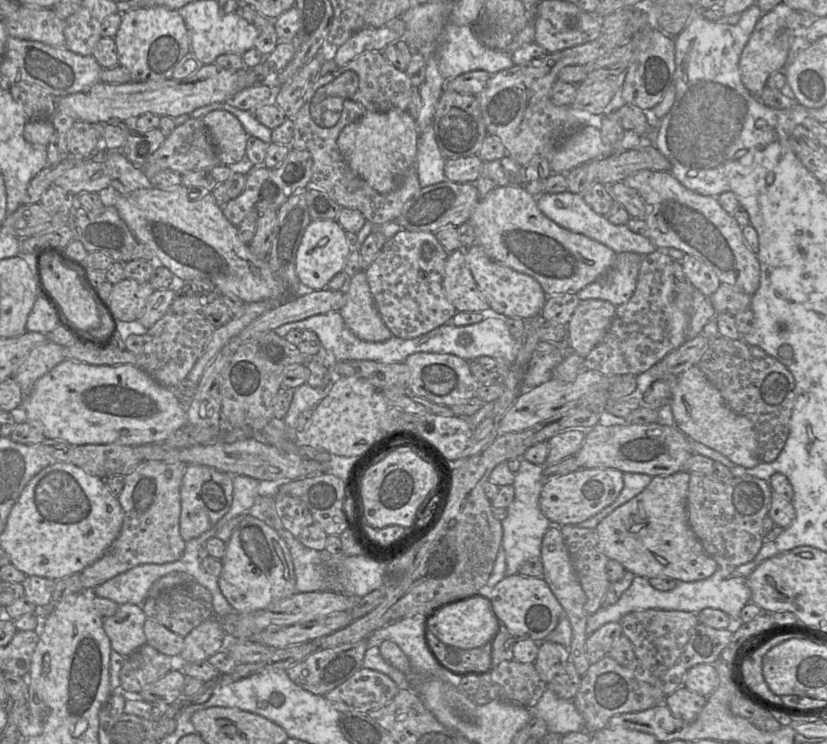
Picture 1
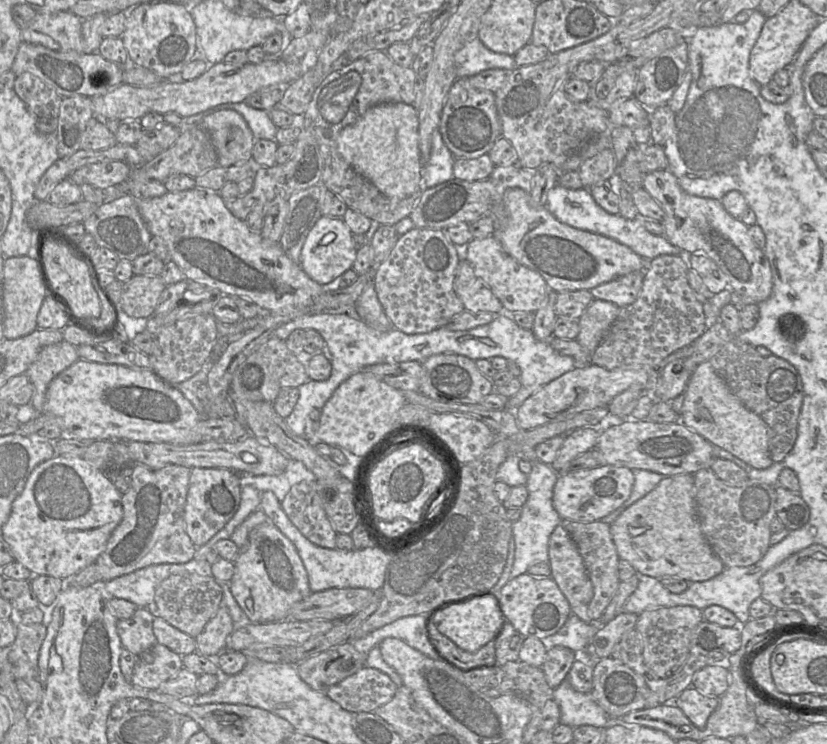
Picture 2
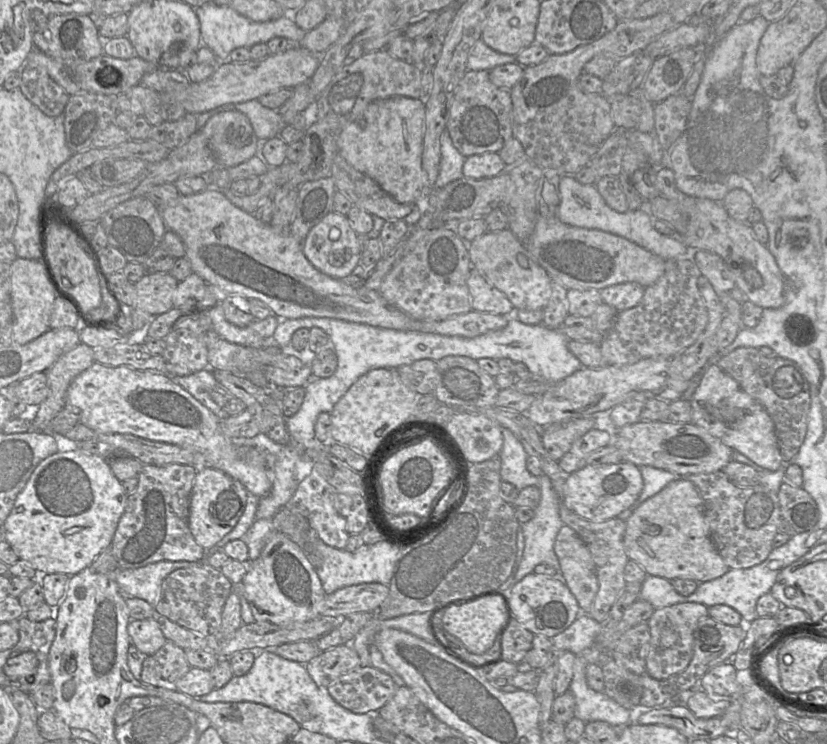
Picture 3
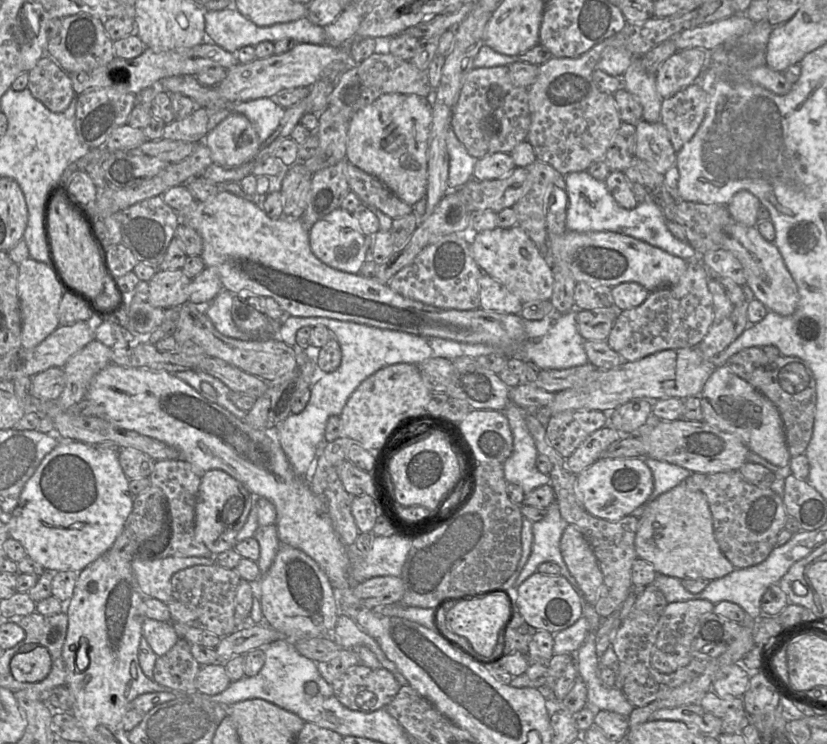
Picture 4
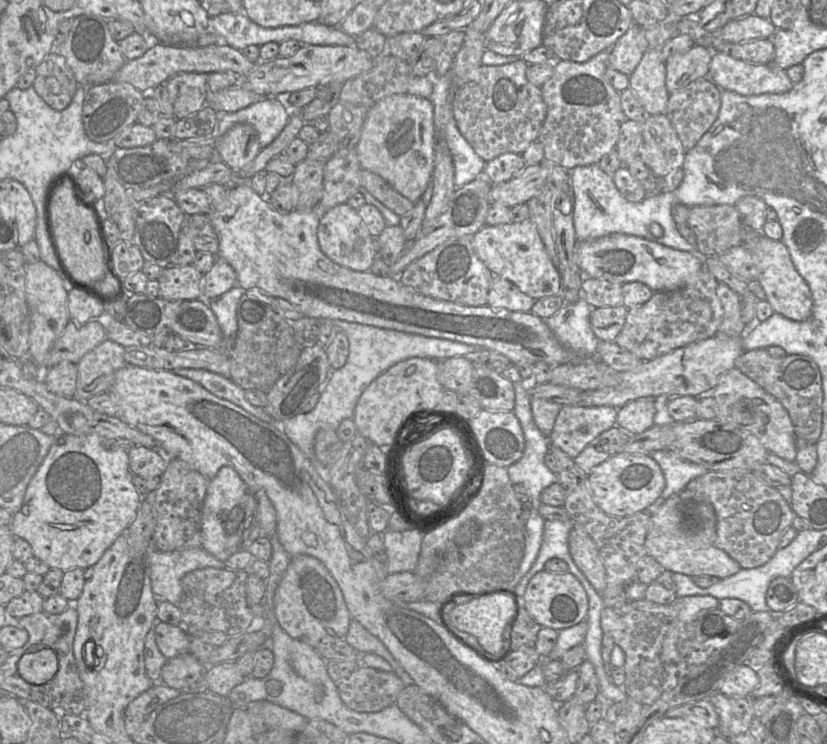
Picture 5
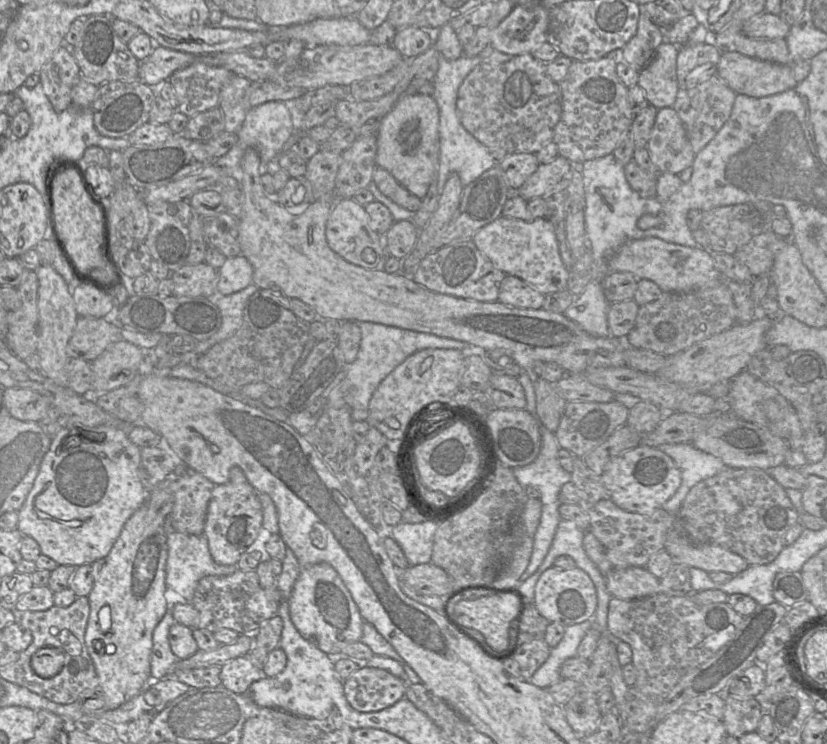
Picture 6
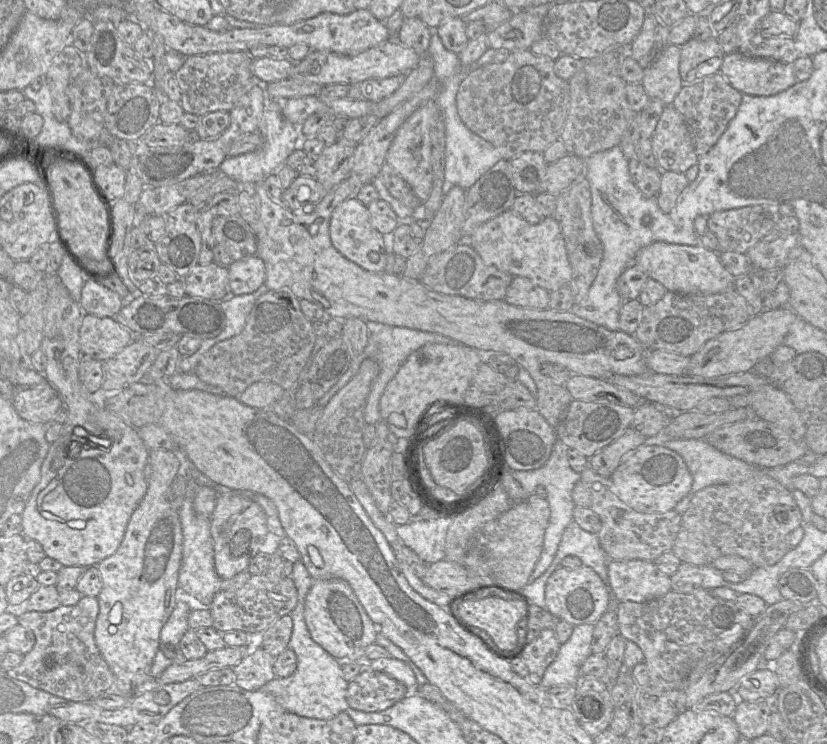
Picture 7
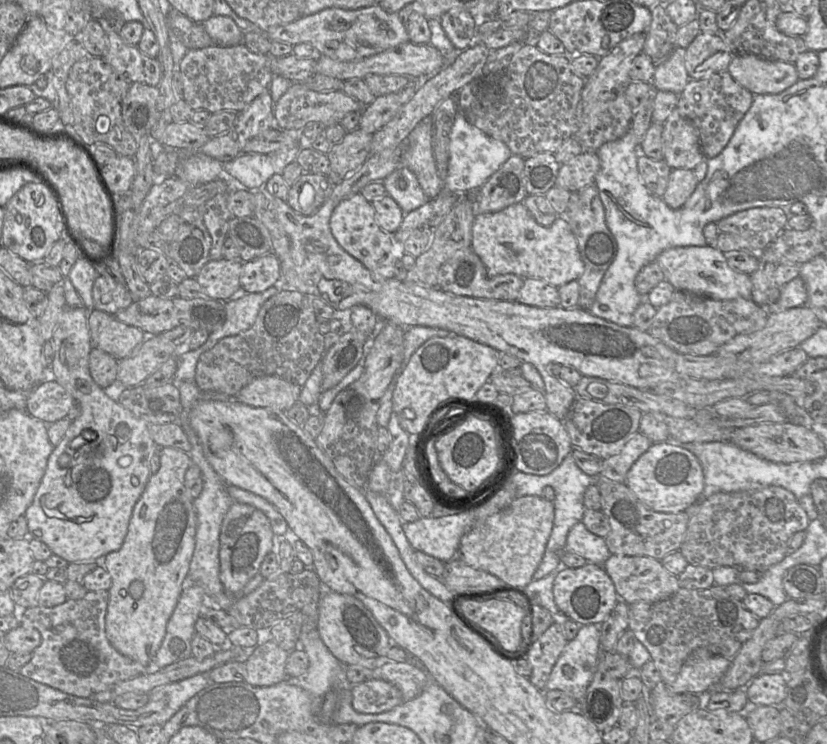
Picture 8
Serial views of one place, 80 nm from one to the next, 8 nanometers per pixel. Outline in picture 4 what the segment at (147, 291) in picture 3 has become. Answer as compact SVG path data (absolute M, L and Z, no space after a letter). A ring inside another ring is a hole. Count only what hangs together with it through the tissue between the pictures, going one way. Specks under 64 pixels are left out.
M181 269L158 270L148 281L148 302L163 309L180 307L188 302L187 288L190 281Z

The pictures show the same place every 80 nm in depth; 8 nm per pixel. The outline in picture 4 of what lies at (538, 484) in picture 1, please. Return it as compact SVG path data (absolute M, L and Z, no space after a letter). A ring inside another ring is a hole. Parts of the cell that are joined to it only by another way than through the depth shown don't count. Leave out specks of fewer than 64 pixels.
M553 502L547 508L547 513L542 520L533 522L533 542L531 554L512 587L516 587L518 595L519 586L533 573L537 572L538 566L543 562L555 562L563 575L581 595L580 588L574 577L568 571L564 562L560 540L568 522L561 516L557 502Z

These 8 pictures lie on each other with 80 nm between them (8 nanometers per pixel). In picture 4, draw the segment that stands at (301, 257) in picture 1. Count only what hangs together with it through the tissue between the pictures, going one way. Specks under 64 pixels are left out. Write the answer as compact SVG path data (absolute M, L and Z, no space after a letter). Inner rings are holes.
M338 208L317 221L309 231L313 254L327 266L339 271L358 274L367 260L365 235L353 214Z

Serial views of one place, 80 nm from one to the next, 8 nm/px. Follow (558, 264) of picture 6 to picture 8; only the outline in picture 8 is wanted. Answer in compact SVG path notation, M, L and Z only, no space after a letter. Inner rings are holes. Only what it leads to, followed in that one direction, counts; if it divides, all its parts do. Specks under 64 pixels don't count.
M522 202L498 212L476 215L471 232L471 248L490 276L515 274L523 279L543 280L560 287L578 280L584 273L584 262L569 224L558 217L550 226L542 226L535 221Z

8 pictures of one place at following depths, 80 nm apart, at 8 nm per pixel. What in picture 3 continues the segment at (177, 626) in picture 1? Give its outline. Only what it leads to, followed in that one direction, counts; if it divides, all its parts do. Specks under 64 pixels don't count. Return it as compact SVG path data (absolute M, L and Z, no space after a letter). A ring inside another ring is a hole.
M209 563L178 569L162 582L160 601L154 606L155 613L157 617L165 617L188 630L208 637L220 629L222 610L234 587L220 569Z

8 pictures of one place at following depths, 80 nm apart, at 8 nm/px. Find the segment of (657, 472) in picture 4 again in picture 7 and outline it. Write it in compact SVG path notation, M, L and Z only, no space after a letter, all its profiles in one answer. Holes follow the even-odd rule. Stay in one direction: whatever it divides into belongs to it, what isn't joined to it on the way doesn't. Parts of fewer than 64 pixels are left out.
M705 439L670 440L660 445L679 454L687 465L692 476L692 487L690 493L686 495L674 509L681 515L688 509L693 495L703 488L716 484L738 482L748 478L756 469L763 469L720 452L707 443Z

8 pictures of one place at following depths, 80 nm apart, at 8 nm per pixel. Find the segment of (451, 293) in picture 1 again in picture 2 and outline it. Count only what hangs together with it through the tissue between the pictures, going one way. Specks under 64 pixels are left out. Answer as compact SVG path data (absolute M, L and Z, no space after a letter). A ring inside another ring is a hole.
M464 258L456 270L454 290L466 311L499 313L504 309L499 299Z

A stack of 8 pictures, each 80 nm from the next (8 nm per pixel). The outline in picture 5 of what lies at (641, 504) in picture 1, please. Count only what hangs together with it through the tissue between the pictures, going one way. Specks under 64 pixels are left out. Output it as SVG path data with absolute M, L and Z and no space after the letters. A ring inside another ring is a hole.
M679 493L669 497L651 516L645 540L647 555L656 559L665 570L690 577L715 576L719 579L732 576L741 566L720 547L717 535L717 518L708 502L681 503Z

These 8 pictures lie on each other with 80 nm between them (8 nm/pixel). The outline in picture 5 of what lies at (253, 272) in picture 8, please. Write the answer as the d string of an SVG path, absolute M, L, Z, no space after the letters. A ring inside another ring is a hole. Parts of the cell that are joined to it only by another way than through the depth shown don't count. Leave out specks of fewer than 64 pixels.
M217 258L213 267L203 274L202 298L213 300L237 285L236 272L223 258Z

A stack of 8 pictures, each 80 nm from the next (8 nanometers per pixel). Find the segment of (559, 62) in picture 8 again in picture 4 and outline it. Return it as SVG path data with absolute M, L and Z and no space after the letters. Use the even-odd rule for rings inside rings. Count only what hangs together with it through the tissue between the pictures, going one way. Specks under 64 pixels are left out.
M508 65L474 68L461 88L451 120L458 140L476 159L497 152L511 152L526 137L531 124L528 90L515 86Z

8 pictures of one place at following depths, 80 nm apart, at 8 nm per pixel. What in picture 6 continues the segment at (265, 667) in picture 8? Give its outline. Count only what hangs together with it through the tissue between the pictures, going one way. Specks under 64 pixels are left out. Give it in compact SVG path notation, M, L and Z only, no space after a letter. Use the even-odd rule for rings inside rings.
M247 656L233 659L220 667L222 686L237 694L248 692L253 682L264 677L262 668L255 666Z

